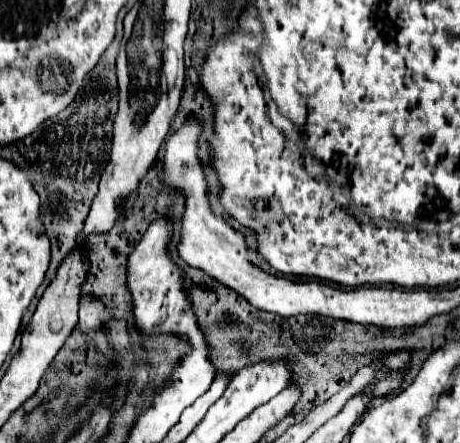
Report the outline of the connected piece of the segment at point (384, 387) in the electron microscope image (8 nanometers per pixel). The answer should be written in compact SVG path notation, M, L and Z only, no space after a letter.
M390 371L388 377L384 377L384 379L378 381L378 385L372 391L372 395L386 395L386 393L394 391L398 385L400 385L400 371Z

